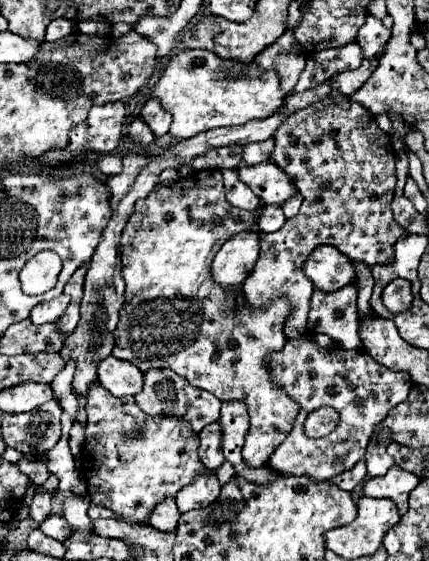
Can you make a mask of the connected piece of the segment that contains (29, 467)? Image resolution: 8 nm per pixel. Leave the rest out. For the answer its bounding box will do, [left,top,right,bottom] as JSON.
[17,457,49,485]

